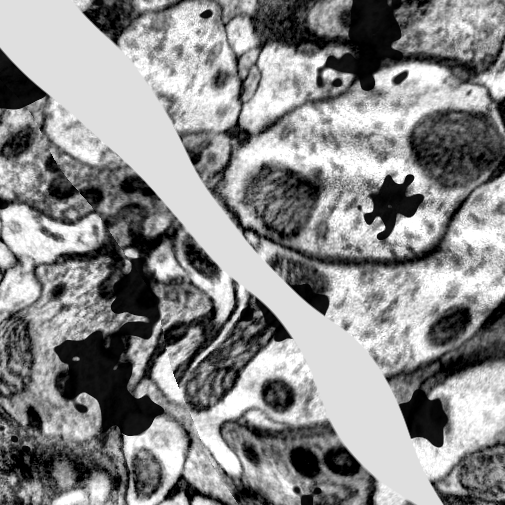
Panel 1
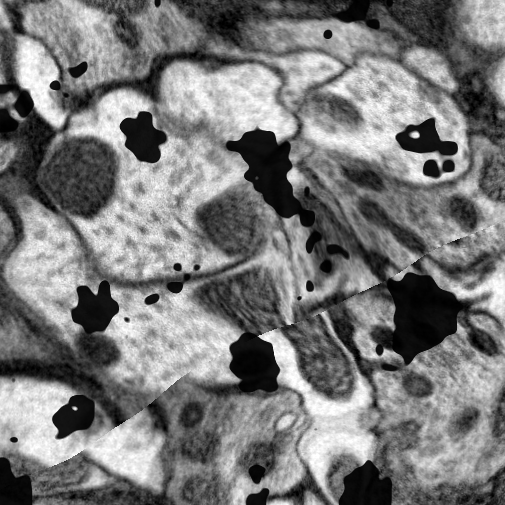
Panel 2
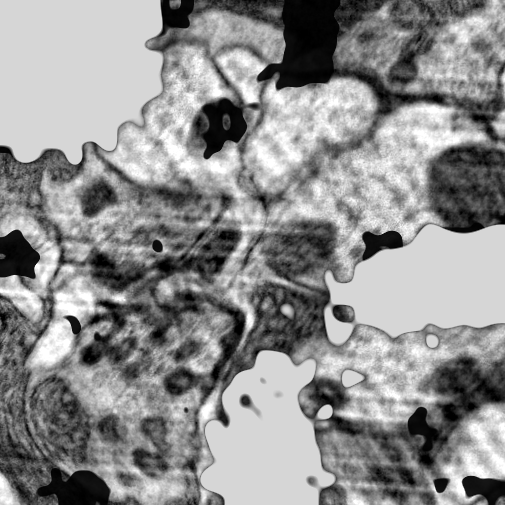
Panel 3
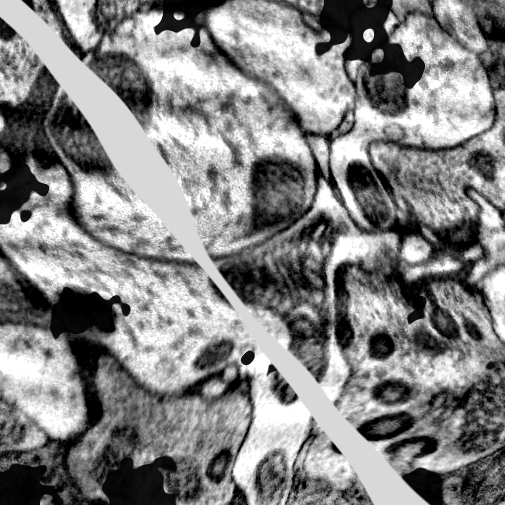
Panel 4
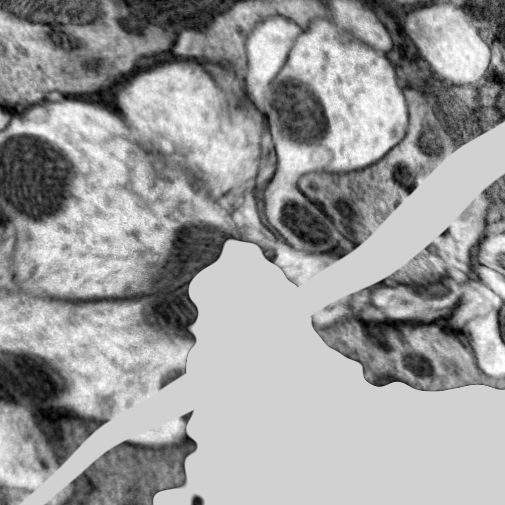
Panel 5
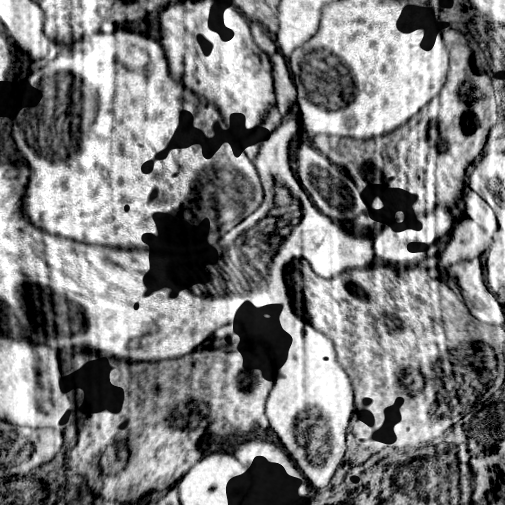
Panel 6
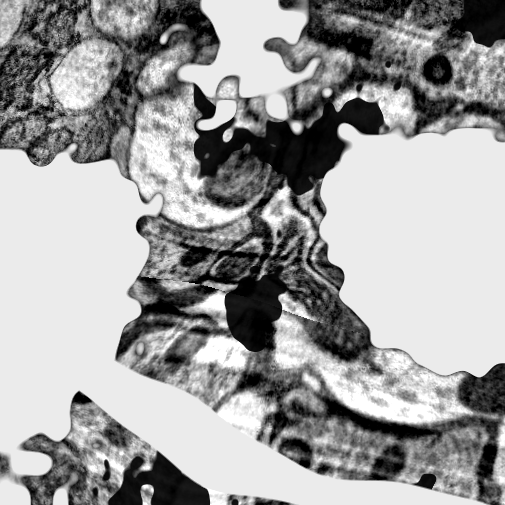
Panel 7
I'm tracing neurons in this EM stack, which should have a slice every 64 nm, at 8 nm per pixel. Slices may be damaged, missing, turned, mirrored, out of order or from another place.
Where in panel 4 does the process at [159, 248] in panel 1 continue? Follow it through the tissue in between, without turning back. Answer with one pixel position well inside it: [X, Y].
[412, 248]

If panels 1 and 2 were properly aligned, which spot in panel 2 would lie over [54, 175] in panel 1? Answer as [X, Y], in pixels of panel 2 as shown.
[426, 231]

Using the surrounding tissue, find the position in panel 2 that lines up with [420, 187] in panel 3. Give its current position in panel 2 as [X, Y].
[120, 178]

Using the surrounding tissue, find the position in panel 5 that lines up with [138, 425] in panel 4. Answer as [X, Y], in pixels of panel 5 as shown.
[149, 475]

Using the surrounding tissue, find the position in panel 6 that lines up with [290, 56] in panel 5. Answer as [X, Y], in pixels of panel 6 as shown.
[323, 24]

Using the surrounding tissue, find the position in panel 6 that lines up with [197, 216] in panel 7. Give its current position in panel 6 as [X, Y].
[369, 120]

